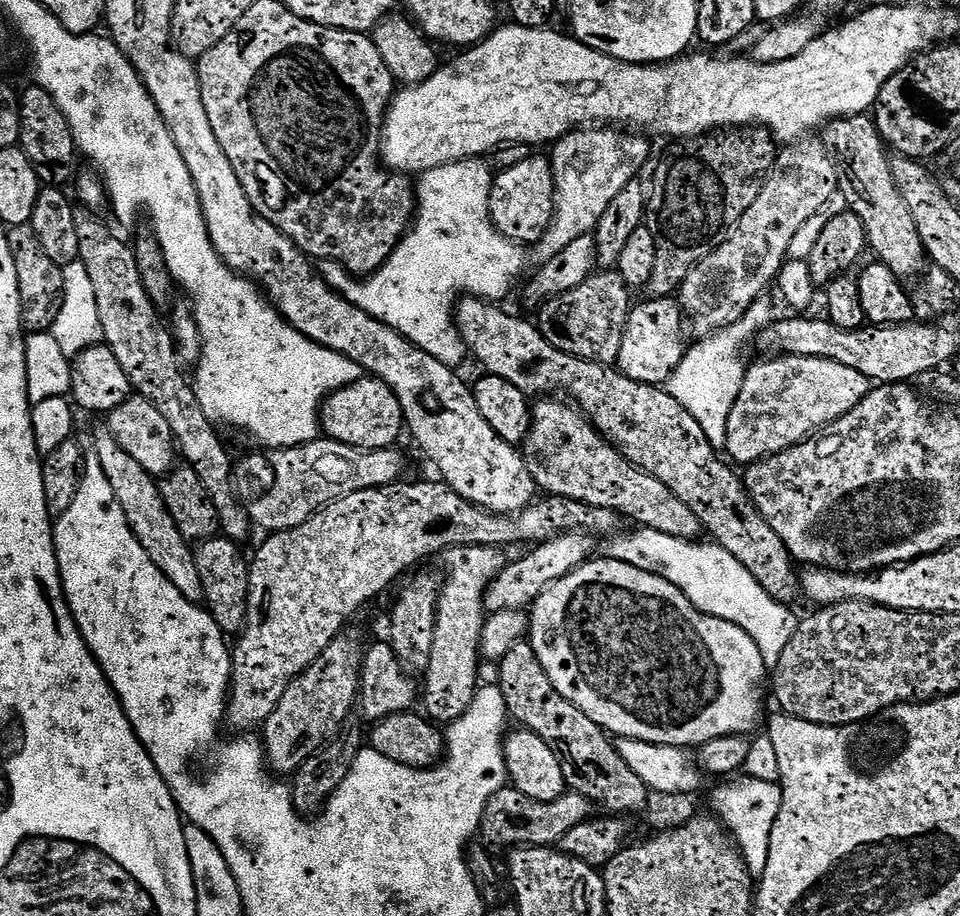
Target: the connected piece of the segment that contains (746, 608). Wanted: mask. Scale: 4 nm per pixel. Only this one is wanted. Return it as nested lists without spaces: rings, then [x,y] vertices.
[[[640,528],[633,536],[617,535],[609,539],[604,548],[603,555],[610,560],[626,562],[630,566],[638,566],[638,570],[646,570],[655,576],[661,576],[666,582],[678,586],[686,598],[699,612],[707,616],[722,618],[726,622],[734,622],[758,646],[758,650],[764,659],[765,669],[774,670],[782,658],[782,650],[794,638],[798,627],[798,616],[792,613],[793,609],[786,604],[779,604],[730,554],[715,542],[700,544],[691,540],[679,540],[670,534],[662,534],[658,530]]]

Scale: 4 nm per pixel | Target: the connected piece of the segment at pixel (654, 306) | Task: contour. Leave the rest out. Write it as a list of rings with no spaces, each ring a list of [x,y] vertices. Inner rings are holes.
[[[651,299],[645,304],[637,303],[629,315],[618,368],[624,375],[640,384],[664,386],[667,385],[668,379],[676,373],[686,355],[686,343],[684,344],[686,316],[675,299]]]

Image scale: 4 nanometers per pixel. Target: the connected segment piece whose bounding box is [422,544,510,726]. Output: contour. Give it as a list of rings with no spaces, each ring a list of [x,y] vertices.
[[[461,544],[459,548],[448,549],[443,557],[448,577],[442,580],[440,601],[436,604],[434,646],[430,650],[430,666],[423,677],[424,684],[422,680],[423,711],[427,719],[437,725],[447,726],[462,718],[476,700],[476,675],[482,665],[480,639],[486,619],[484,595],[492,579],[510,562],[504,552],[503,547]]]

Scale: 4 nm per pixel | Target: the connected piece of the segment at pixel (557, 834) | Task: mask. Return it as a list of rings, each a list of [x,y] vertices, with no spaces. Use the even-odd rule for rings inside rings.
[[[505,786],[486,802],[486,810],[482,814],[478,833],[479,839],[481,841],[484,839],[483,843],[489,849],[508,848],[507,850],[512,850],[517,846],[547,848],[559,845],[560,840],[566,838],[569,830],[574,830],[574,826],[583,824],[593,815],[592,811],[594,811],[591,800],[571,790],[565,793],[565,796],[560,796],[557,800],[540,801],[536,800],[535,795],[522,794],[519,788]]]

